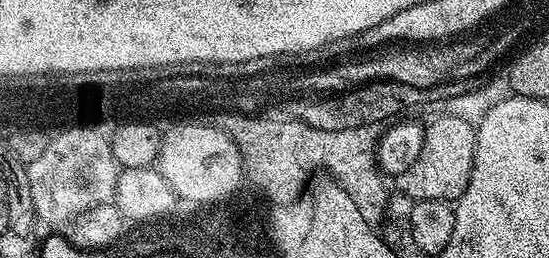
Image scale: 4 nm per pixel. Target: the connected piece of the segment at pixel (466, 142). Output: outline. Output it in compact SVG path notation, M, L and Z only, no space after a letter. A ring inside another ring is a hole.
M456 119L437 122L428 135L427 147L422 149L417 161L413 161L411 173L401 173L397 176L397 183L411 201L422 199L457 201L469 185L467 169L470 166L470 155L471 132L467 130L466 124L459 123Z

